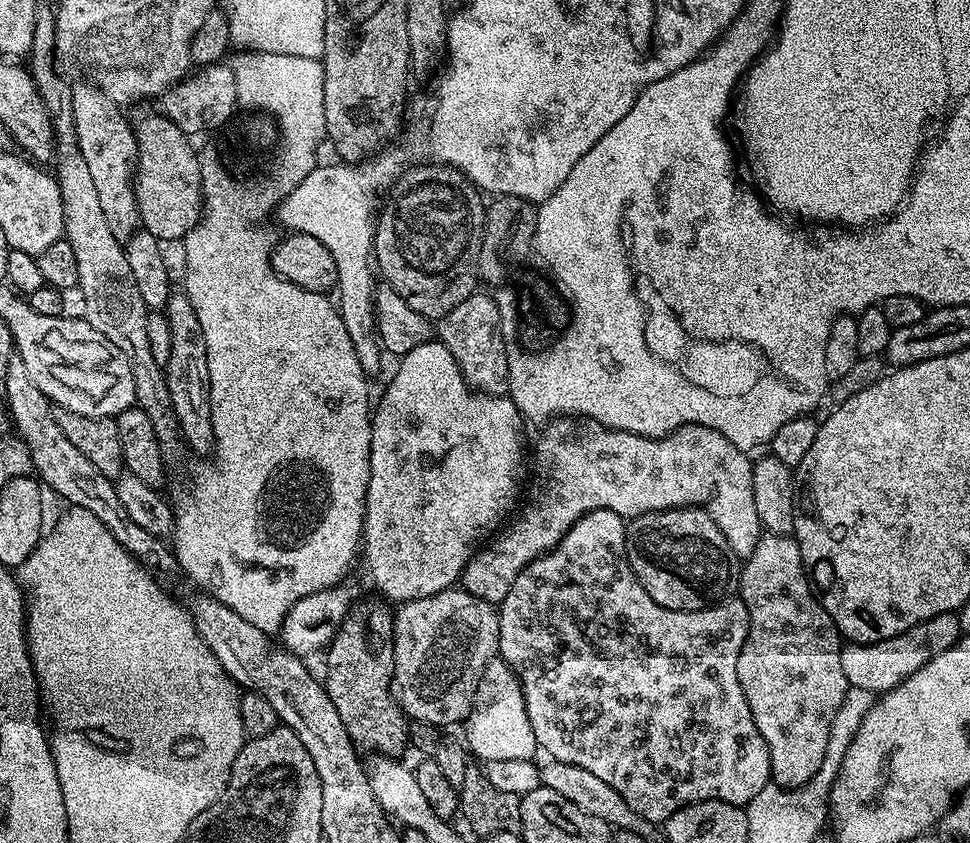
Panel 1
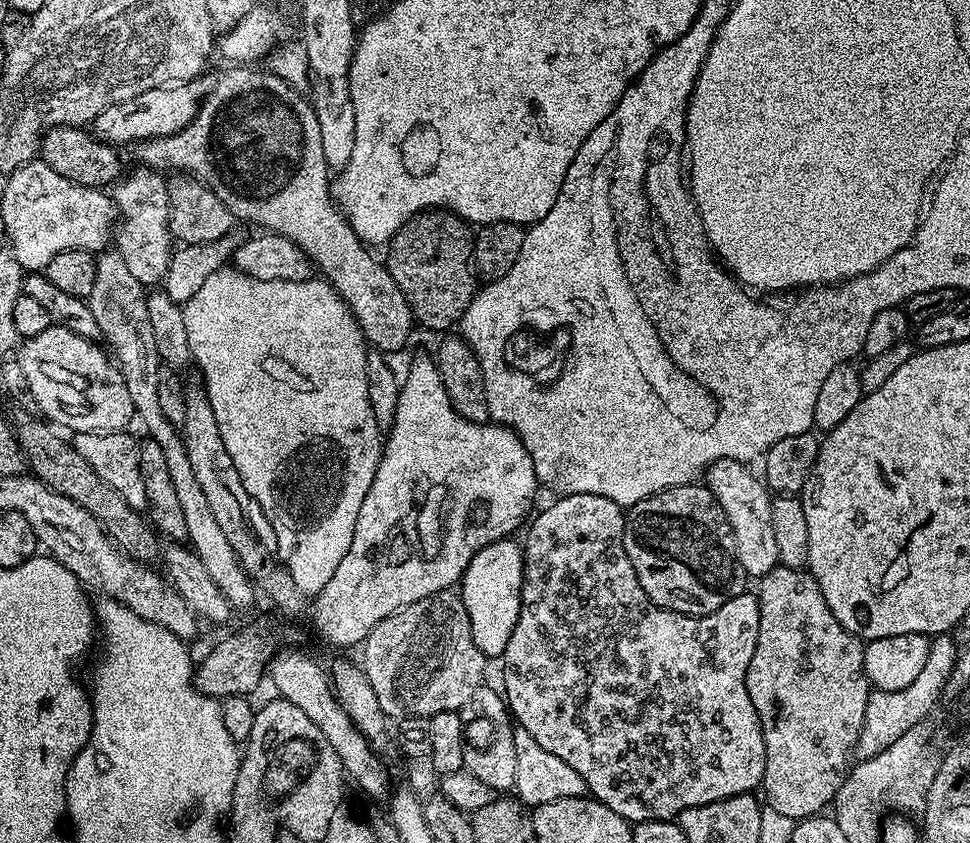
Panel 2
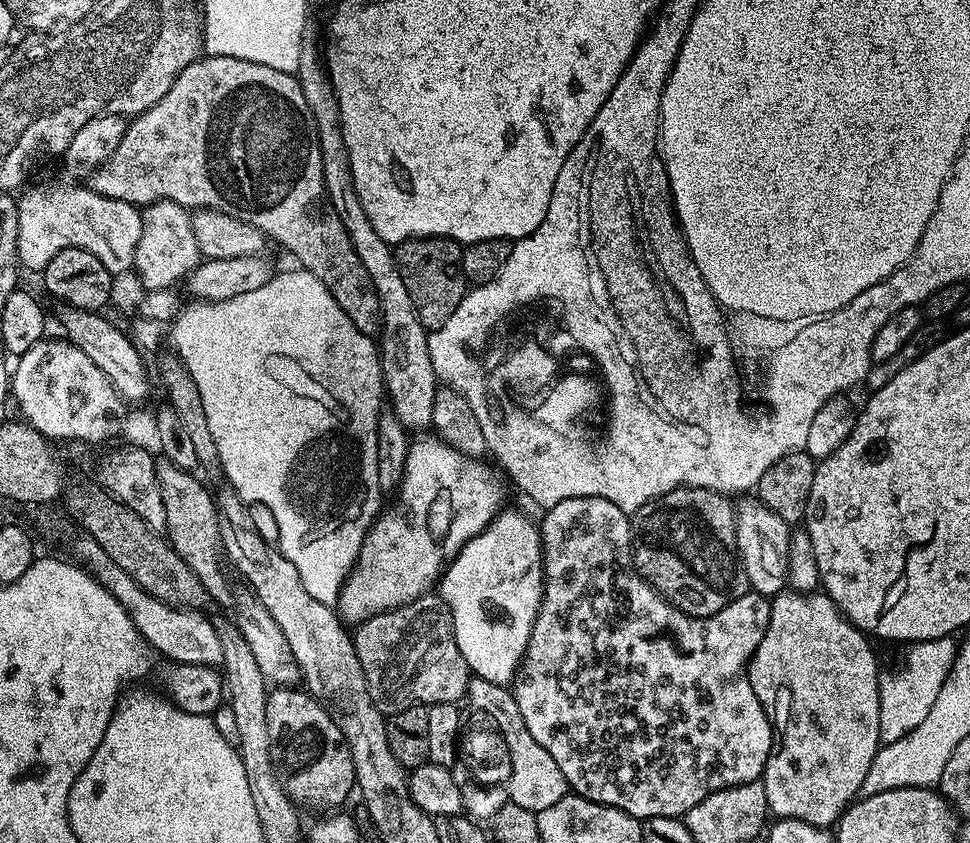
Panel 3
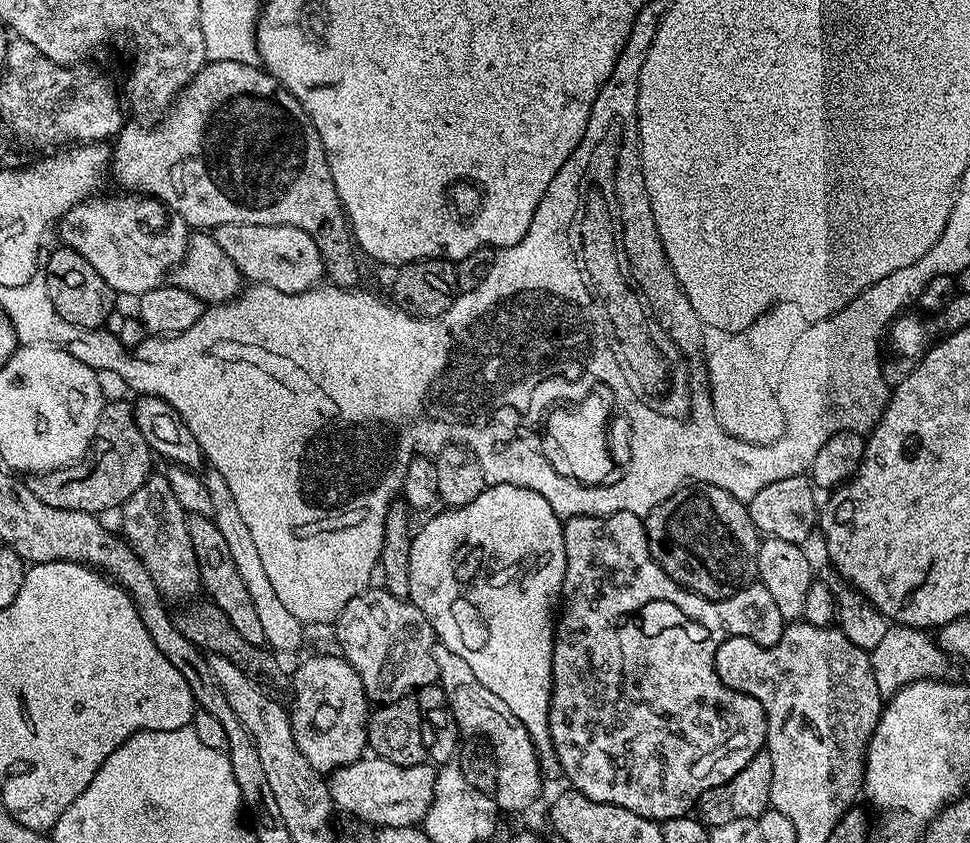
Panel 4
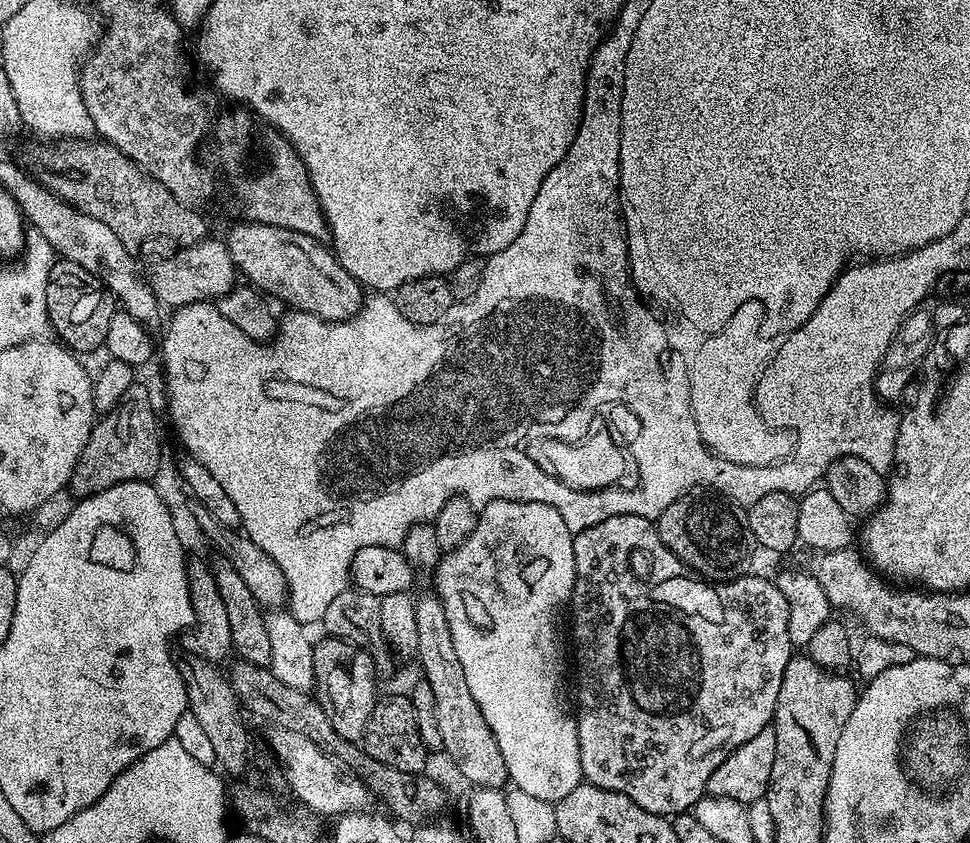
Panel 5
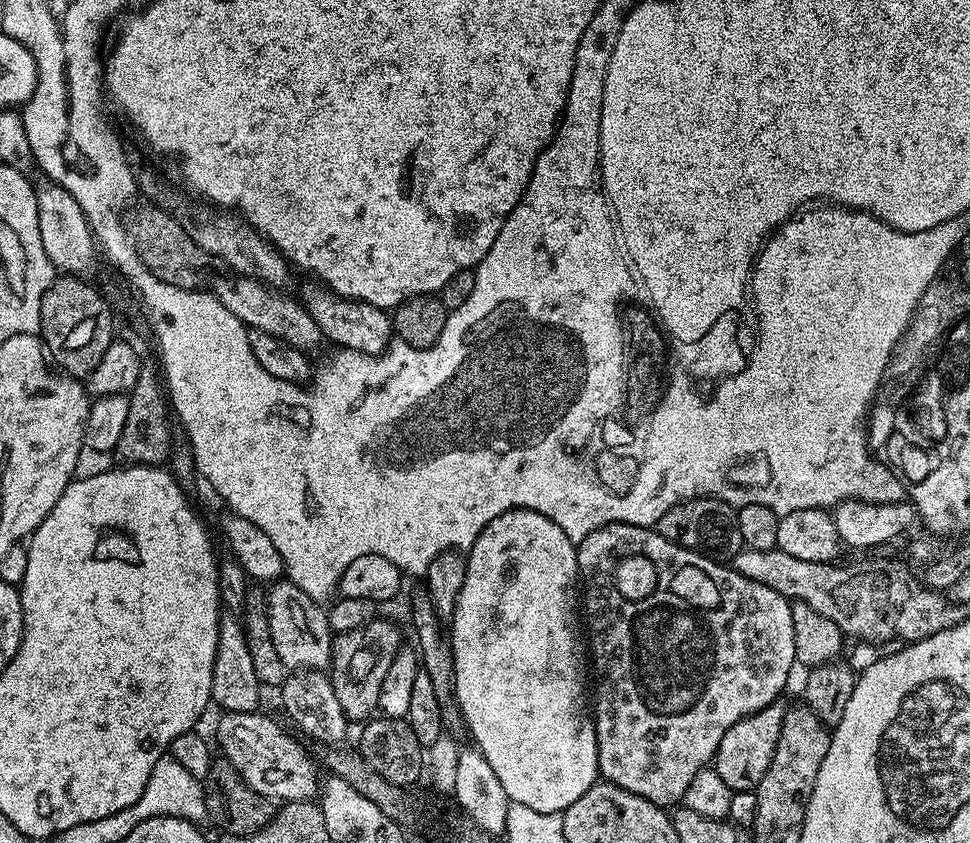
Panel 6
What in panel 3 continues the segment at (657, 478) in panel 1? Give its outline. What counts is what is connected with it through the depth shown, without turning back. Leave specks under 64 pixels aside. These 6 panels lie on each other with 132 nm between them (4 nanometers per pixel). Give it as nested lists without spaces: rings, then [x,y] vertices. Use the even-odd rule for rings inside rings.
[[[755,499],[752,500],[746,501],[742,506],[739,505],[736,514],[740,561],[744,564],[751,591],[771,598],[786,588],[788,555],[792,552],[792,532],[790,525],[782,518],[778,518],[774,510],[770,510]]]

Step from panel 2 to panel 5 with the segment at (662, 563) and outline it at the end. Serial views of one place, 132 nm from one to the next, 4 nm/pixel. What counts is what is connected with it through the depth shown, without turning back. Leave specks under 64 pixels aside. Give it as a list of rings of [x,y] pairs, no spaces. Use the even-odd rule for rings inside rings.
[[[693,490],[684,493],[658,518],[662,542],[697,577],[709,582],[727,582],[749,575],[754,541],[750,534],[747,511],[720,494],[699,496]]]

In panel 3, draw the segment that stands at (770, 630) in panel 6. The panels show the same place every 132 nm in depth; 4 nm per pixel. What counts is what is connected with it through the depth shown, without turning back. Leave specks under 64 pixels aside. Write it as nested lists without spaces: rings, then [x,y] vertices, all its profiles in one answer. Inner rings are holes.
[[[601,496],[566,498],[547,509],[543,516],[544,521],[541,519],[538,527],[544,537],[544,600],[540,603],[540,613],[536,616],[532,643],[528,645],[522,671],[514,684],[514,695],[518,710],[522,710],[522,722],[526,722],[526,730],[530,730],[530,735],[536,739],[538,746],[542,746],[542,750],[546,750],[546,754],[550,754],[550,758],[558,762],[558,770],[562,770],[569,789],[577,796],[584,796],[587,800],[604,804],[608,808],[617,808],[643,822],[655,816],[683,818],[691,808],[698,806],[698,802],[702,802],[702,798],[712,792],[760,780],[764,775],[766,758],[772,749],[773,726],[765,705],[758,702],[748,681],[748,661],[758,650],[770,626],[771,599],[749,590],[742,594],[742,598],[730,602],[730,606],[718,610],[718,614],[687,616],[665,600],[637,572],[634,524],[629,513],[614,506],[614,502]]]

